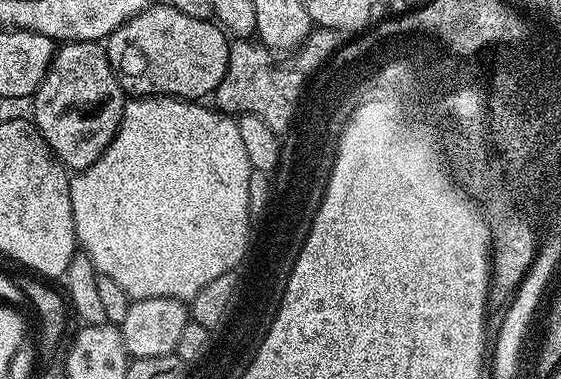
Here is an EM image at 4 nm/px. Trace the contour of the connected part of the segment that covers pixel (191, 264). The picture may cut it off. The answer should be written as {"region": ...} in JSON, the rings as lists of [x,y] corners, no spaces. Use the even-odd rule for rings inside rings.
{"region":[[[172,95],[129,98],[124,105],[124,116],[120,127],[116,130],[116,135],[110,141],[108,148],[100,154],[98,161],[94,161],[94,165],[71,176],[70,205],[74,213],[74,229],[79,250],[88,256],[88,260],[100,275],[110,277],[110,281],[116,281],[118,285],[122,285],[129,300],[166,297],[190,301],[203,287],[210,285],[210,281],[229,274],[232,263],[239,259],[240,252],[243,250],[245,220],[248,218],[247,205],[250,198],[248,186],[254,172],[246,157],[246,149],[242,146],[242,137],[238,134],[236,119],[215,106],[203,107],[204,105],[200,101],[176,99]]]}

